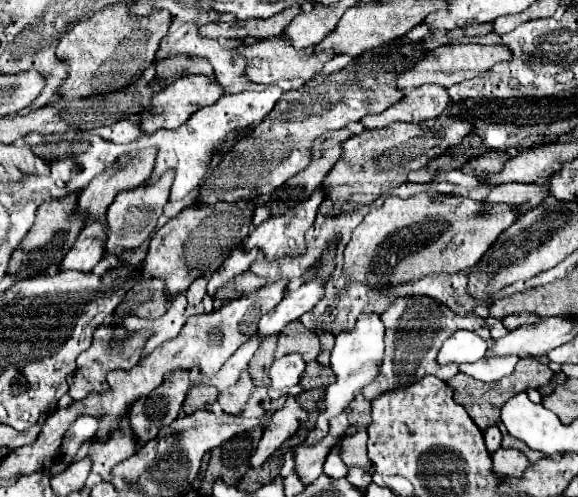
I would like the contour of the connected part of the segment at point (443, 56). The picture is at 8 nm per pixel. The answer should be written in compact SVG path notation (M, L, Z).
M456 44L456 46L442 46L432 52L424 60L416 64L416 68L410 68L398 76L398 88L408 90L422 84L440 84L444 88L450 88L452 84L458 84L462 80L476 78L484 72L488 72L496 62L508 62L512 60L512 52L508 46L494 44L494 46L480 46L480 44Z

